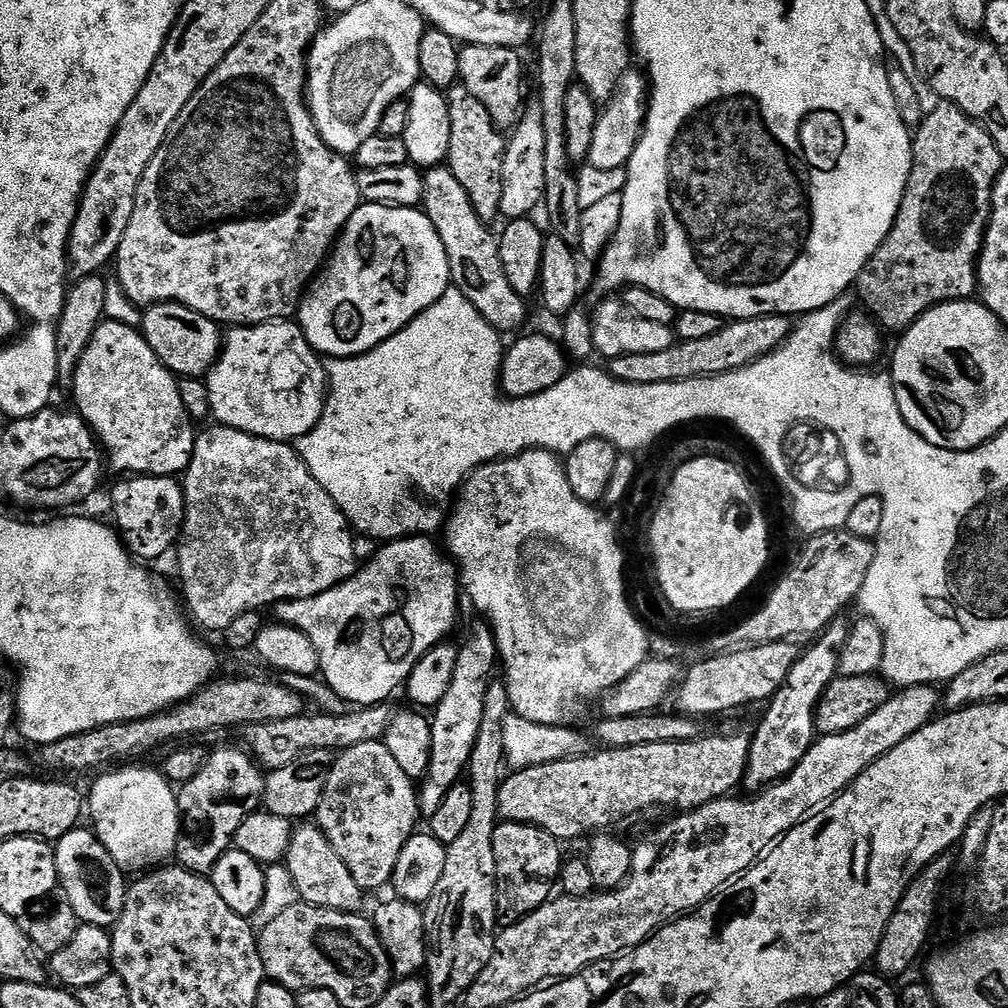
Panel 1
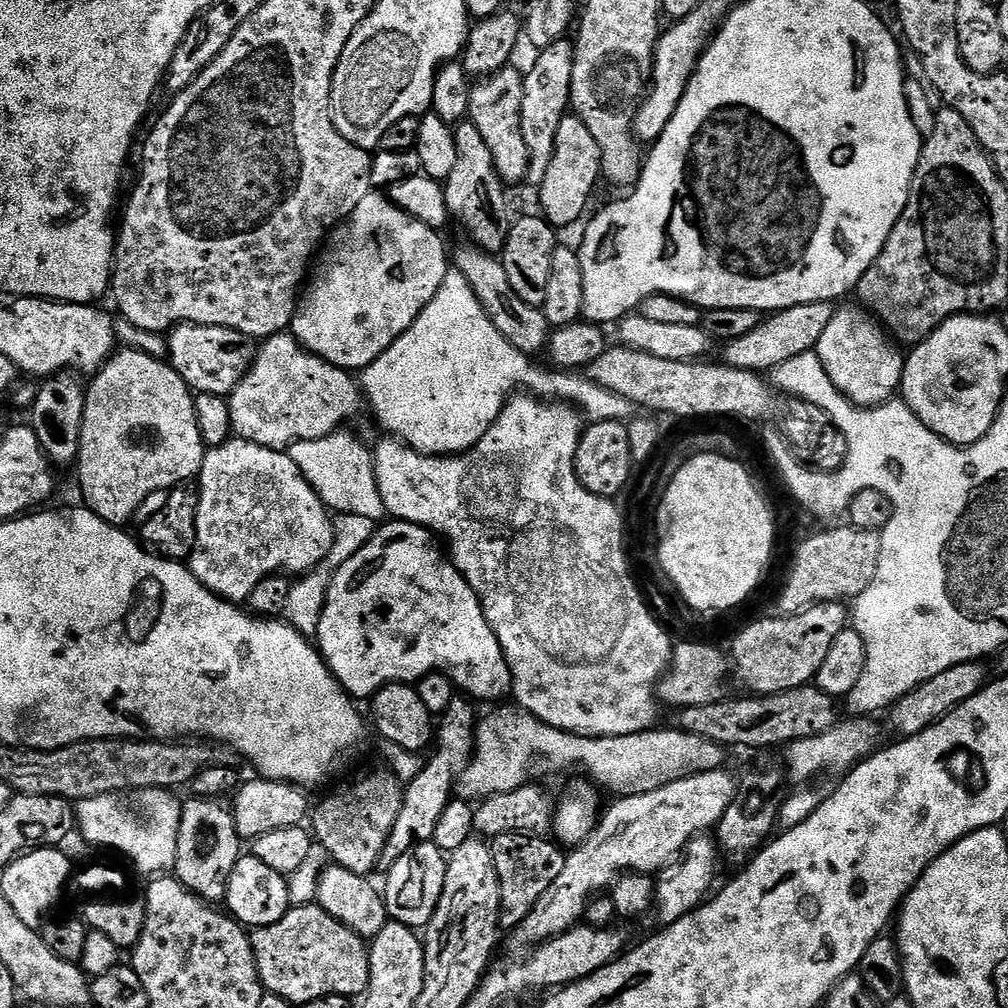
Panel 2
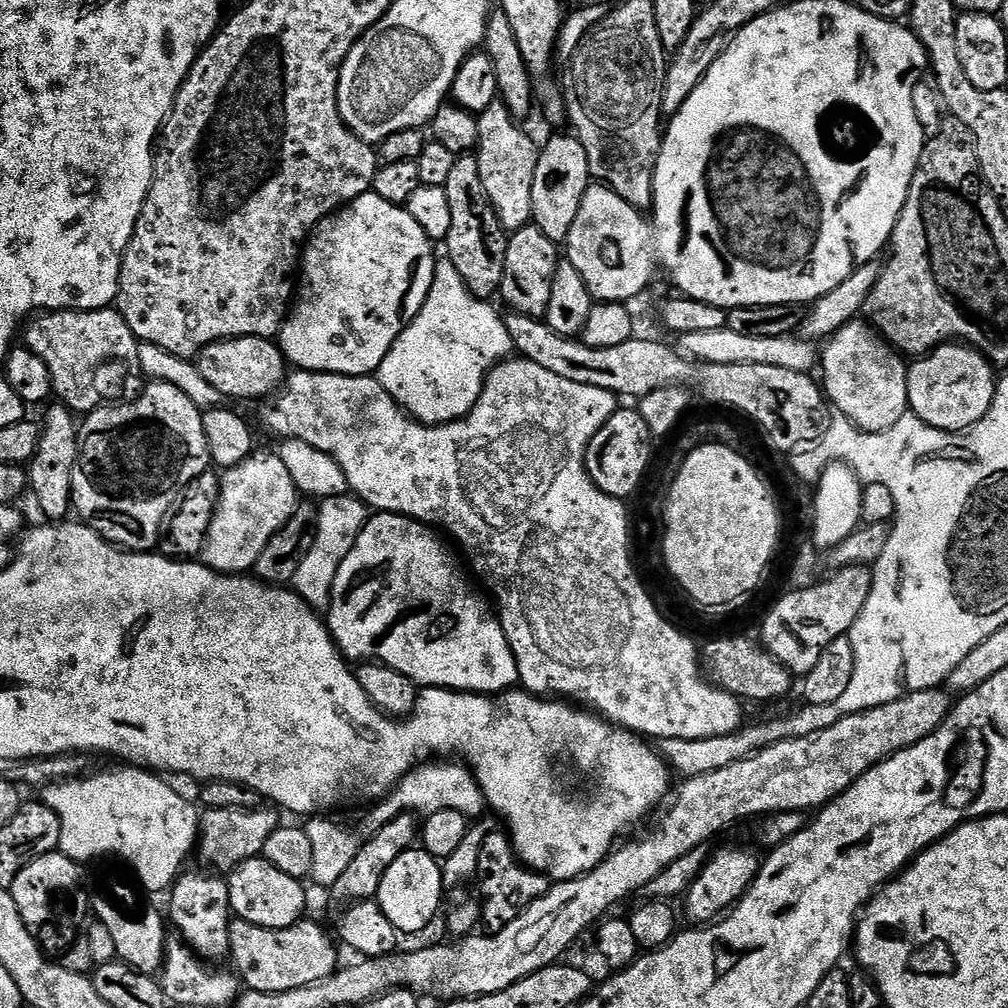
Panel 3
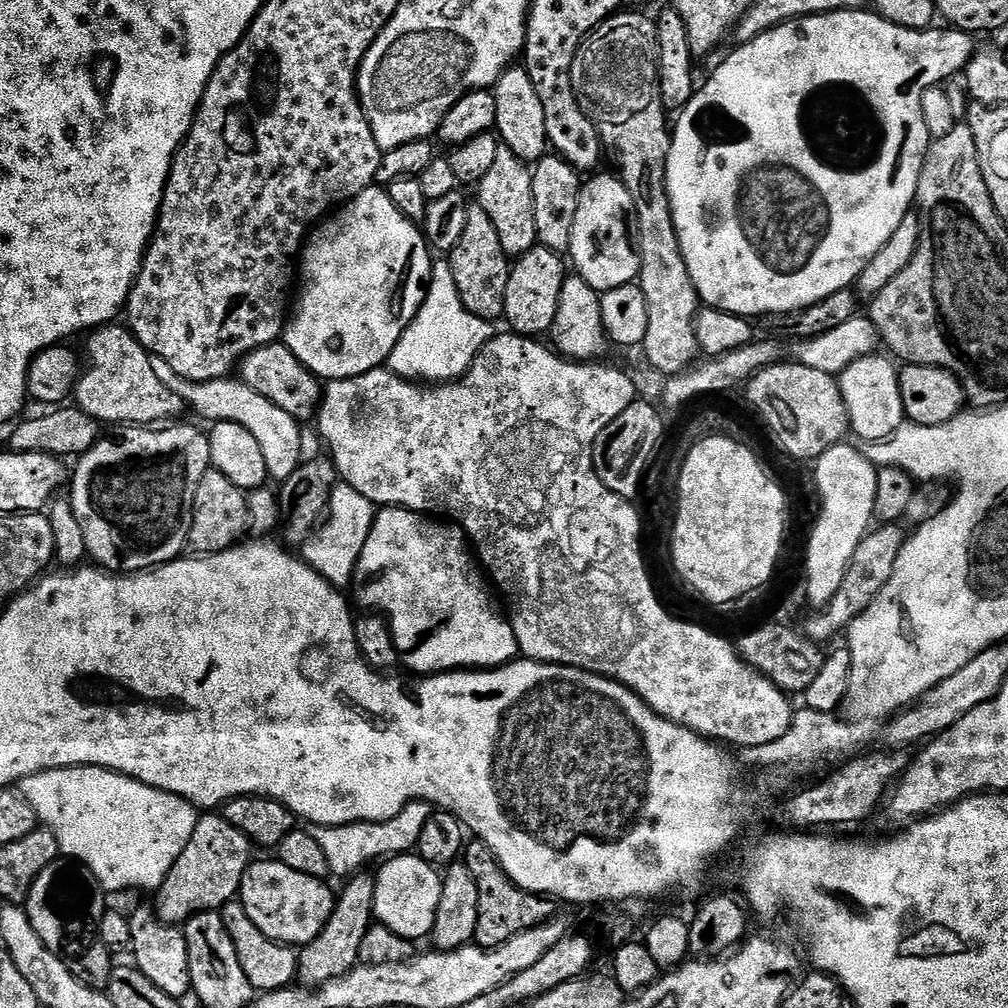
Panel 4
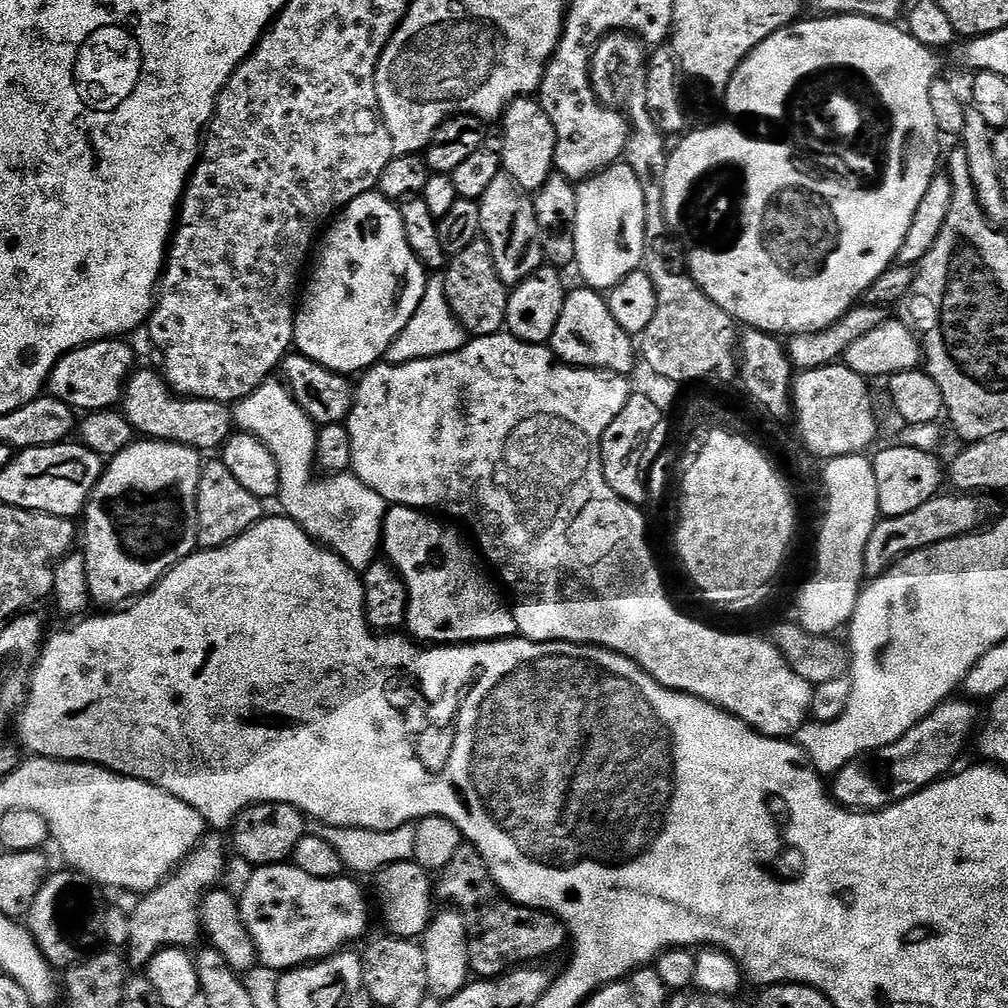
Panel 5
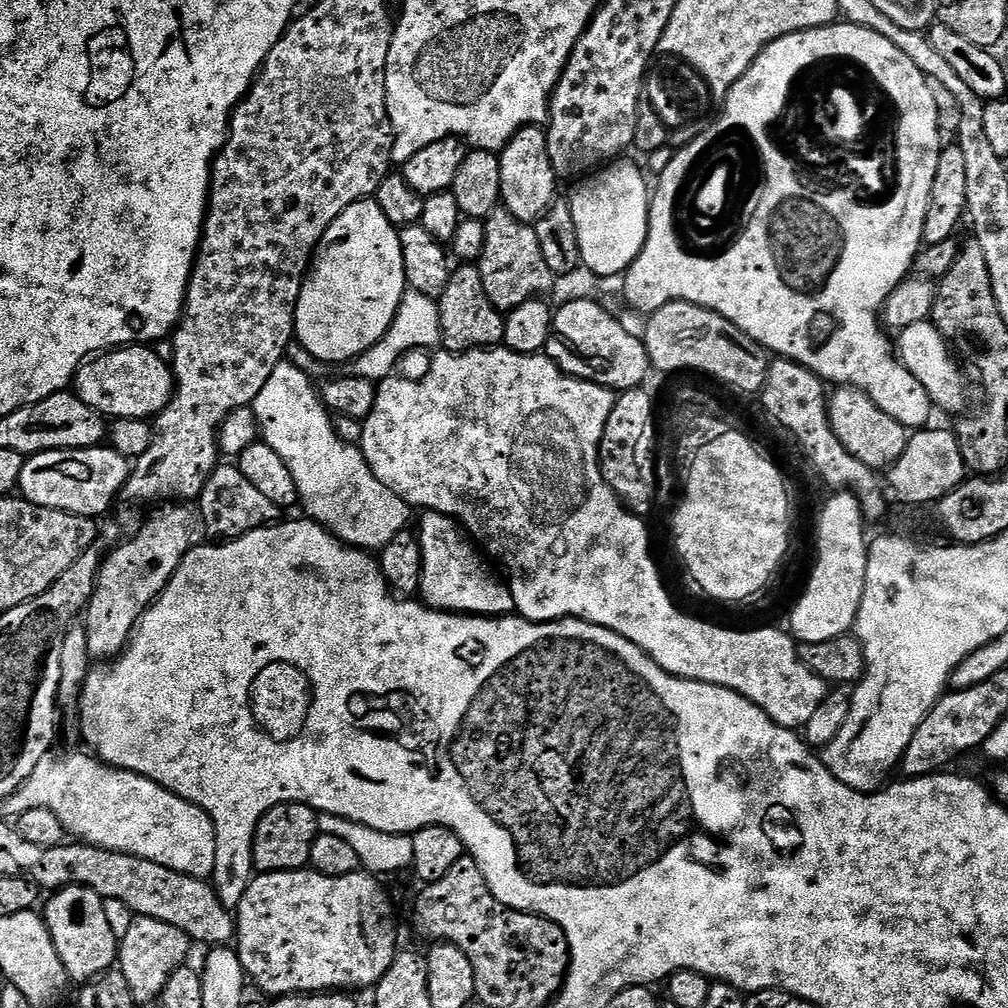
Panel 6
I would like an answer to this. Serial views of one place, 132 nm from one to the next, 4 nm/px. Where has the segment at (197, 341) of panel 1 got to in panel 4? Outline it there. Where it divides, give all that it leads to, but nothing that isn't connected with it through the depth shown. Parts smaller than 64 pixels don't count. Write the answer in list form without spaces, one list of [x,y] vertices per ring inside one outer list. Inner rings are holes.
[[[283,342],[267,344],[244,357],[238,365],[238,376],[243,384],[250,386],[250,390],[258,390],[262,398],[270,398],[274,406],[286,410],[290,418],[301,422],[317,419],[322,399],[322,381]]]

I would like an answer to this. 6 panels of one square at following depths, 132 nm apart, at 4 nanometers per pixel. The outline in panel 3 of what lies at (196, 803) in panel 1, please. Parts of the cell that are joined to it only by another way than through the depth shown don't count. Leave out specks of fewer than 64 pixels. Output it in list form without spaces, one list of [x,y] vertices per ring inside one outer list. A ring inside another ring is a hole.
[[[208,870],[203,871],[185,871],[172,885],[170,895],[167,897],[169,900],[166,916],[171,927],[175,931],[176,928],[180,931],[177,932],[179,939],[183,940],[201,960],[224,962],[229,959],[230,950],[230,913],[232,912],[230,890],[227,879],[223,875],[213,874]]]

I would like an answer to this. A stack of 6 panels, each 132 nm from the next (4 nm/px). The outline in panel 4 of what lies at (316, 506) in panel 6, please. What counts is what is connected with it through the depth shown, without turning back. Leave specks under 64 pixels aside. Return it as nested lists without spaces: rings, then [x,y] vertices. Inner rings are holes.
[[[157,356],[151,357],[150,367],[154,369],[154,374],[158,374],[158,382],[162,382],[162,386],[170,386],[170,390],[174,390],[174,394],[178,394],[178,398],[182,398],[185,405],[191,411],[193,408],[202,419],[212,424],[234,422],[238,426],[243,426],[245,430],[250,430],[250,434],[258,442],[258,447],[262,449],[262,455],[266,457],[266,470],[273,481],[288,480],[302,463],[301,421],[290,418],[290,414],[274,406],[270,398],[262,398],[258,390],[250,390],[250,386],[246,386],[236,378],[211,380],[210,382],[187,380],[174,374],[171,366],[167,362],[162,362],[162,358]],[[340,482],[334,490],[332,509],[327,520],[302,545],[302,558],[315,572],[322,574],[326,582],[341,590],[351,589],[356,579],[358,558],[362,554],[362,546],[366,546],[366,538],[370,538],[377,511],[377,505],[370,498]]]

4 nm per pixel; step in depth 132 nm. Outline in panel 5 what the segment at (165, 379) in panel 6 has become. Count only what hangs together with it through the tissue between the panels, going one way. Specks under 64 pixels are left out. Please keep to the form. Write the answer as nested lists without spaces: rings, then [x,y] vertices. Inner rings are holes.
[[[120,338],[95,340],[65,354],[48,375],[47,395],[66,402],[84,414],[101,412],[103,408],[115,409],[124,399],[125,383],[134,371],[132,348],[124,343],[128,342]]]

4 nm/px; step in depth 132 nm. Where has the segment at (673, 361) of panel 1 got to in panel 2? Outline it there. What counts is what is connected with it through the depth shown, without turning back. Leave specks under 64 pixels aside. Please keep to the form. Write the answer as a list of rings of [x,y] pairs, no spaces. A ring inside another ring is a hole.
[[[806,302],[765,315],[760,324],[754,326],[754,330],[723,345],[723,363],[747,372],[771,373],[782,366],[782,362],[790,362],[790,358],[798,358],[798,354],[813,351],[819,338],[825,333],[833,313],[833,305],[829,302]]]

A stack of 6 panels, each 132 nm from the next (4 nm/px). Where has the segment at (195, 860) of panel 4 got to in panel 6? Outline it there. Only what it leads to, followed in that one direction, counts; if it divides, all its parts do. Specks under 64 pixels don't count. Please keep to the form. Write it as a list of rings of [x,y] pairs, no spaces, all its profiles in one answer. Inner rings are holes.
[[[133,918],[126,938],[118,941],[118,971],[130,985],[130,994],[136,1005],[155,1005],[159,1001],[162,990],[166,990],[166,982],[170,982],[170,974],[189,963],[188,955],[192,948],[194,941],[178,930],[178,926],[170,926],[170,922],[158,922],[158,918]]]

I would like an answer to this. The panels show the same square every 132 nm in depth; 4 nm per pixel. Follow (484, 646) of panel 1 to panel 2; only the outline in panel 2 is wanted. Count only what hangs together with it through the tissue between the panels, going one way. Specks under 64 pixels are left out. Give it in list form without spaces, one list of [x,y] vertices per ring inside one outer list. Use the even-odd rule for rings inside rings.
[[[453,698],[444,707],[434,732],[436,753],[424,760],[424,768],[415,778],[407,781],[402,810],[398,810],[398,822],[394,822],[380,855],[381,869],[392,868],[394,862],[398,862],[398,858],[402,858],[402,854],[410,851],[415,844],[431,841],[438,827],[438,818],[442,818],[442,810],[446,810],[449,800],[453,799],[457,775],[478,740],[478,715],[472,707],[473,701],[468,698]]]

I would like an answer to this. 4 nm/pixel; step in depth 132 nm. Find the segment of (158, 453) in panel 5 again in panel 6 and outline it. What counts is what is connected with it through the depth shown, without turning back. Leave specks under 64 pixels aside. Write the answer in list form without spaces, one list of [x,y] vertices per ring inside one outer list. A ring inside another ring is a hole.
[[[176,502],[153,507],[152,517],[137,530],[136,536],[130,537],[125,544],[117,543],[104,557],[94,594],[82,613],[93,661],[111,661],[128,647],[145,610],[162,595],[184,555],[193,547],[192,520],[184,508],[187,507]]]

